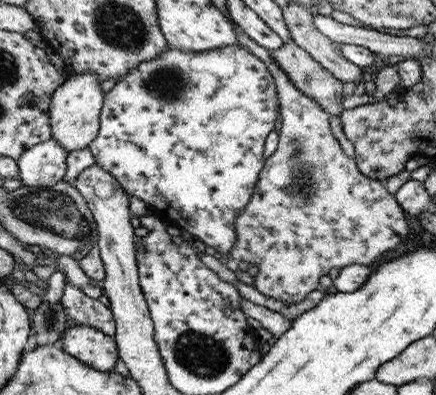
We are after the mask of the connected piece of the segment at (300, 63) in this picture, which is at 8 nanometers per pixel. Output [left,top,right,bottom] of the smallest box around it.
[270,42,343,116]

